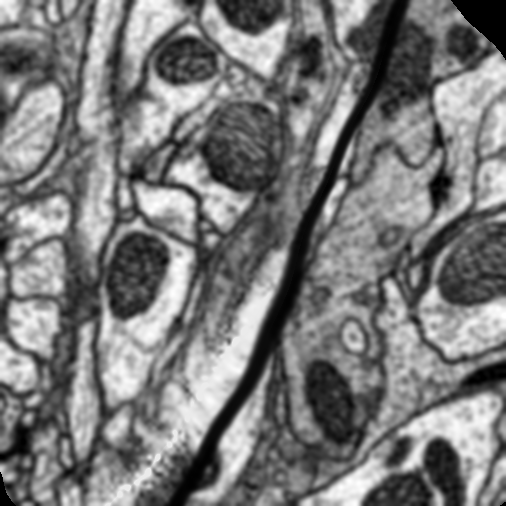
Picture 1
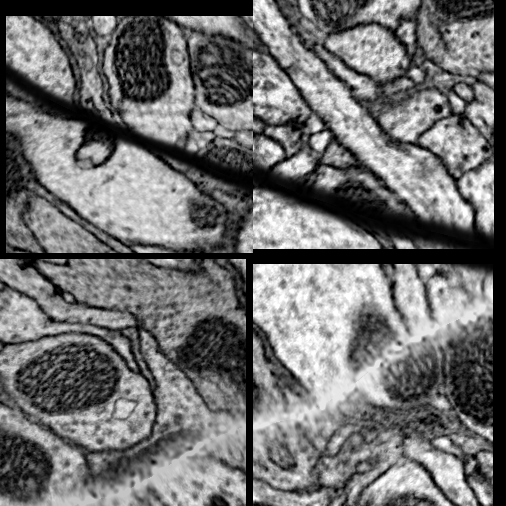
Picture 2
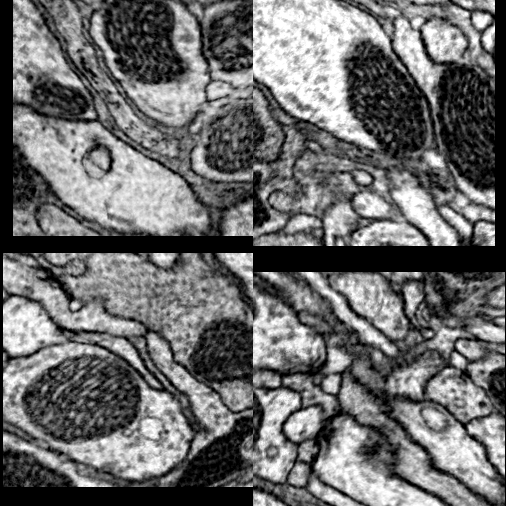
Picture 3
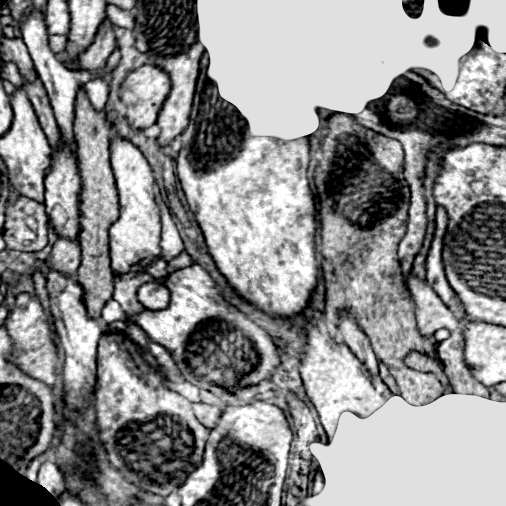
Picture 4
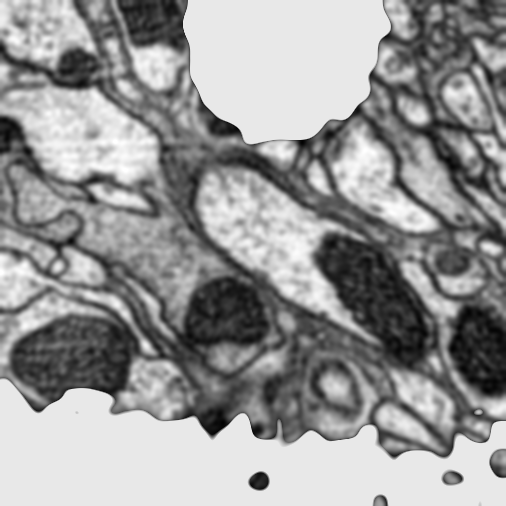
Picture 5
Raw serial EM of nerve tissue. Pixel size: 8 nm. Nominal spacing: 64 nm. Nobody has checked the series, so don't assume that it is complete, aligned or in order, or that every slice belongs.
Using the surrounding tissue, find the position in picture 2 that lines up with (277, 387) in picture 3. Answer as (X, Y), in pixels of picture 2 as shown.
(261, 135)

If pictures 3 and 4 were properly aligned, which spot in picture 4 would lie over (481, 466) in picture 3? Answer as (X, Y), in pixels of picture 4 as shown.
(58, 163)

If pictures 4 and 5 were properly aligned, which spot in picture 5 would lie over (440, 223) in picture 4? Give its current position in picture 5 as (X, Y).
(141, 343)

